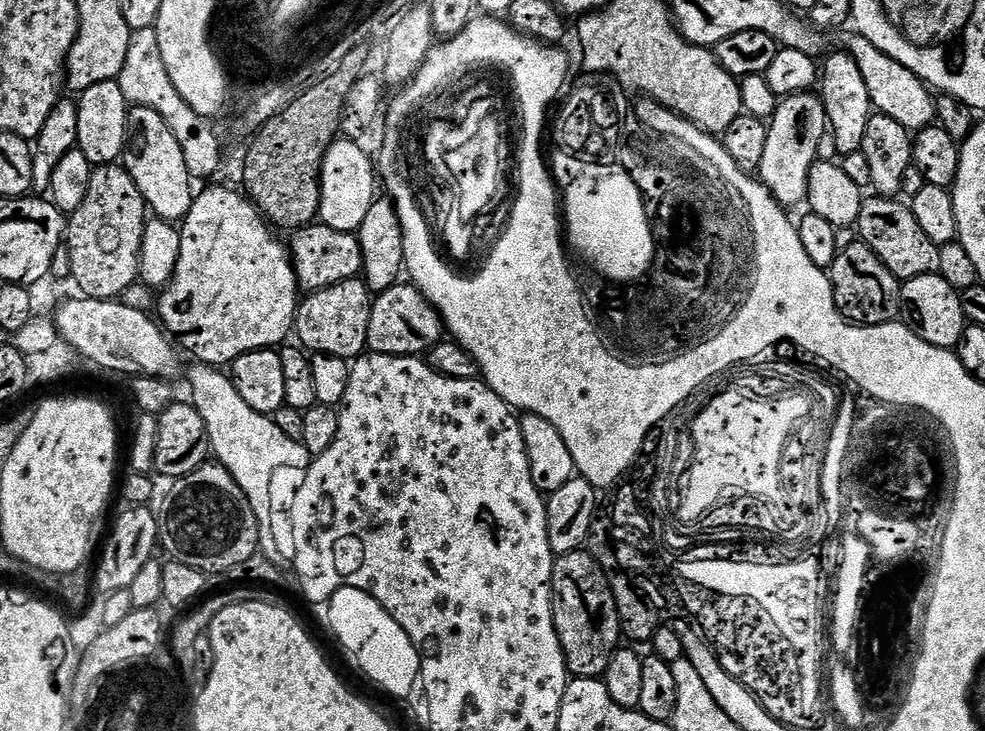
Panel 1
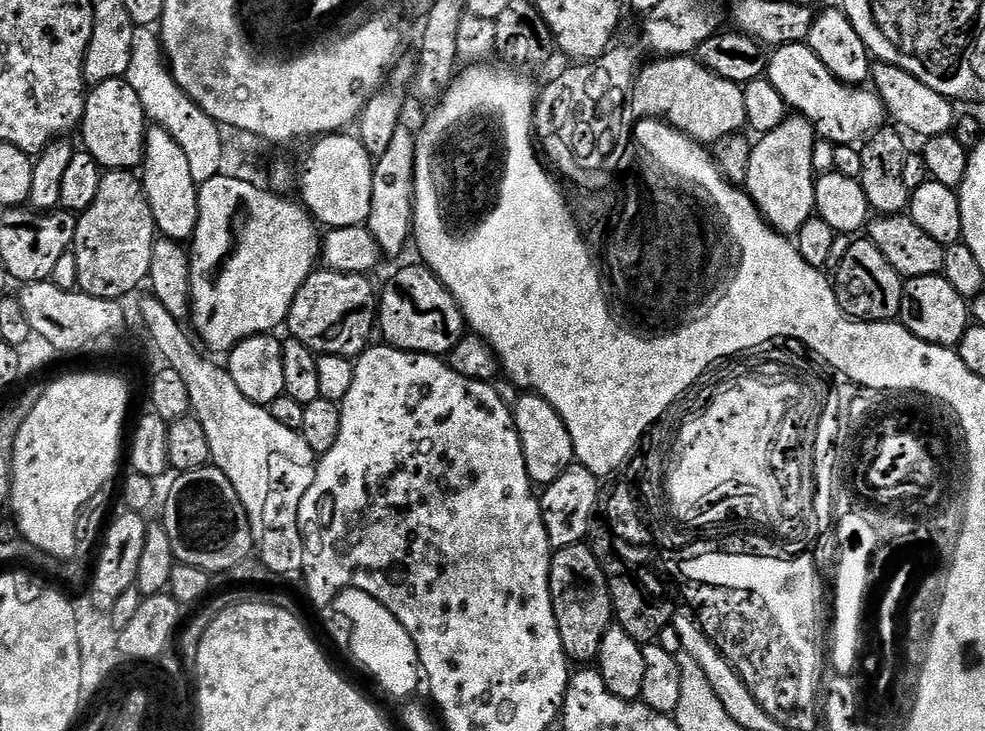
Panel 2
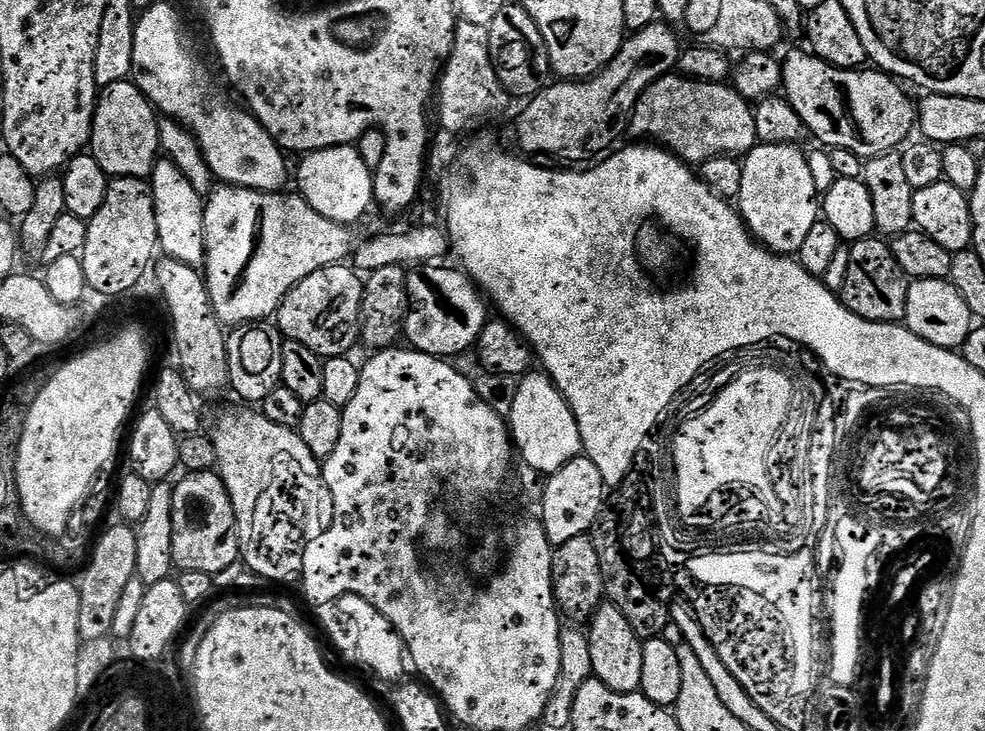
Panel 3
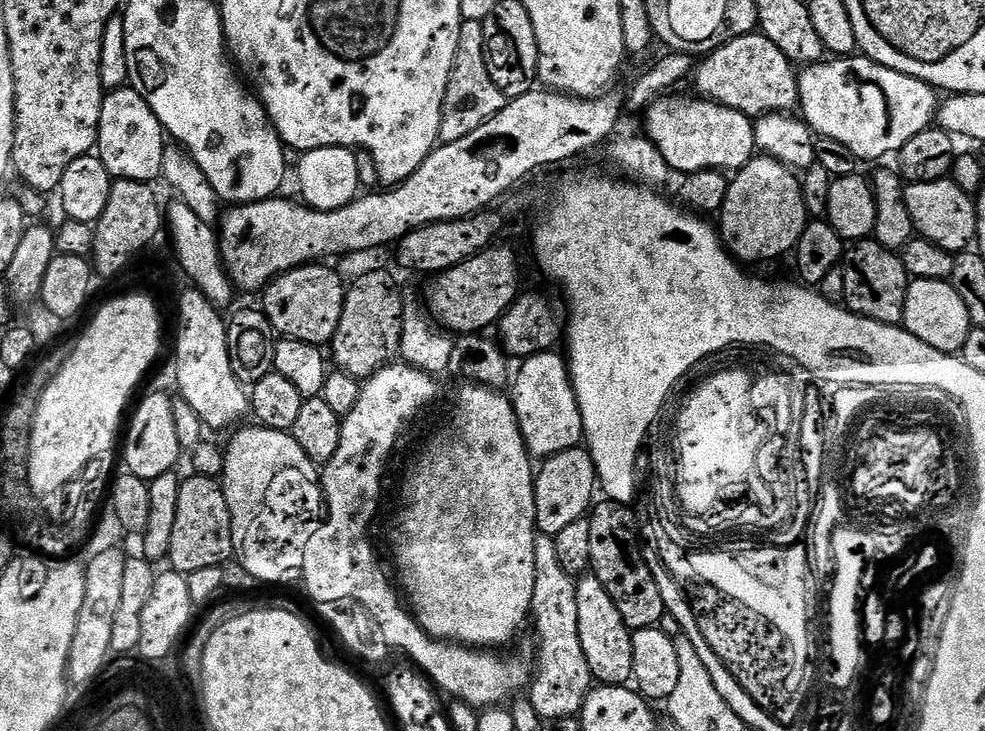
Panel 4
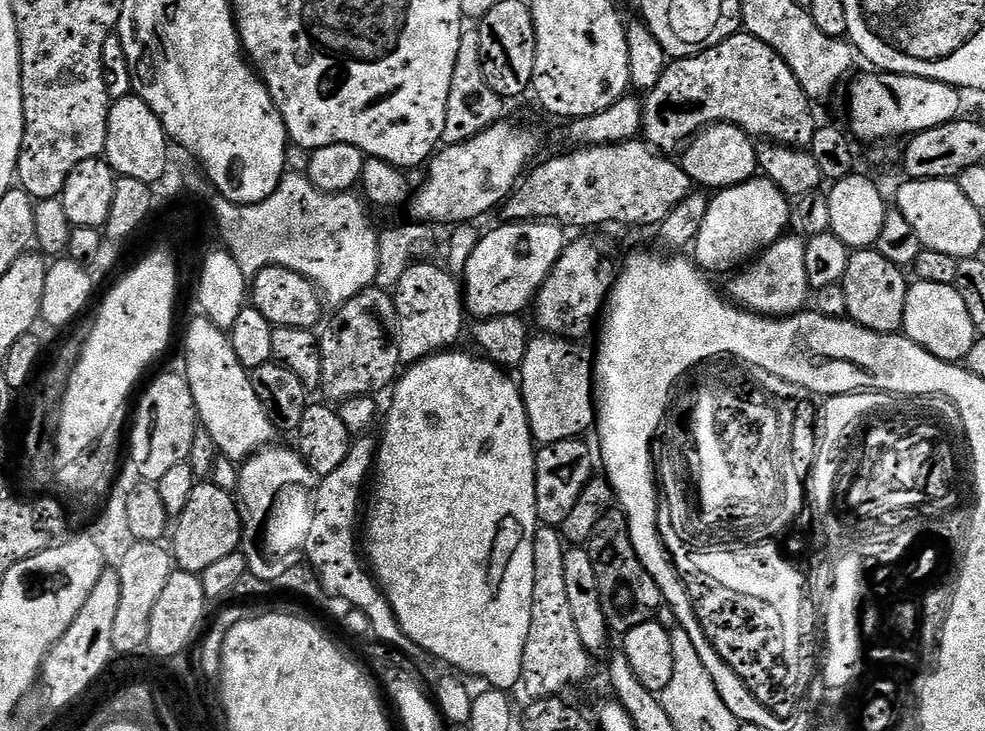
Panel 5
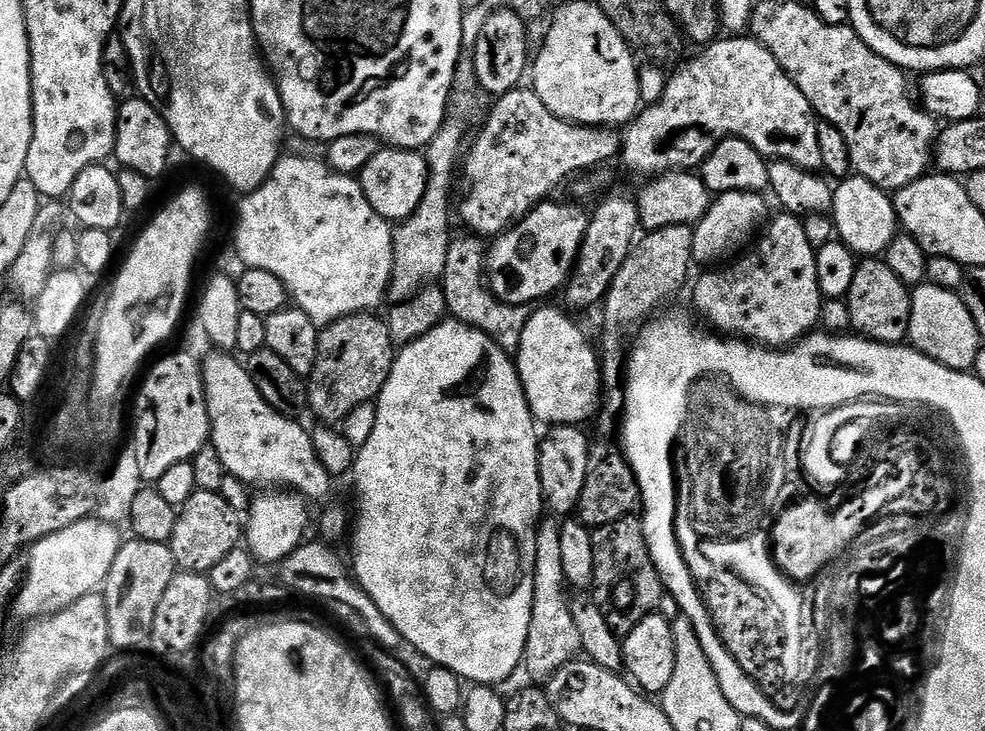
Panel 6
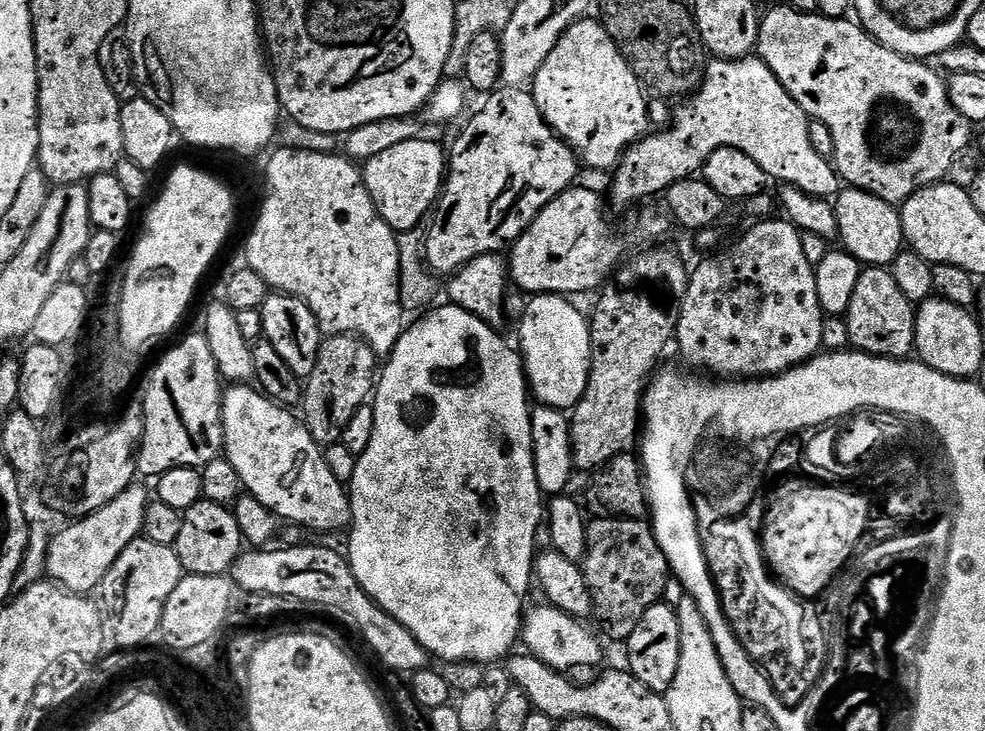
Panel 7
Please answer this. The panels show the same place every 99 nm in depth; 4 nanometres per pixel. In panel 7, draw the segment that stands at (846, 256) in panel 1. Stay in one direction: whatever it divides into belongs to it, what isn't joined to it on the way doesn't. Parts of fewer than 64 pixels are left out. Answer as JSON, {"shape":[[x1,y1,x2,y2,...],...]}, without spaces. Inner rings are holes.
{"shape":[[868,266,861,271,854,298,846,313,850,330,850,345,857,352,884,356,888,360,907,360,916,346,916,308,902,294,891,271,884,266]]}

